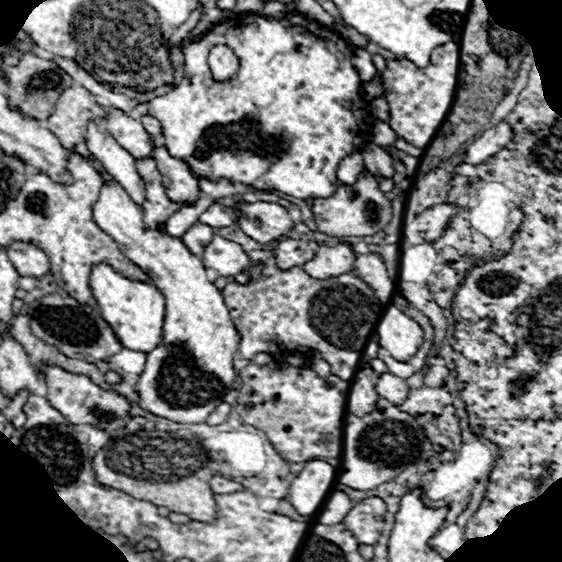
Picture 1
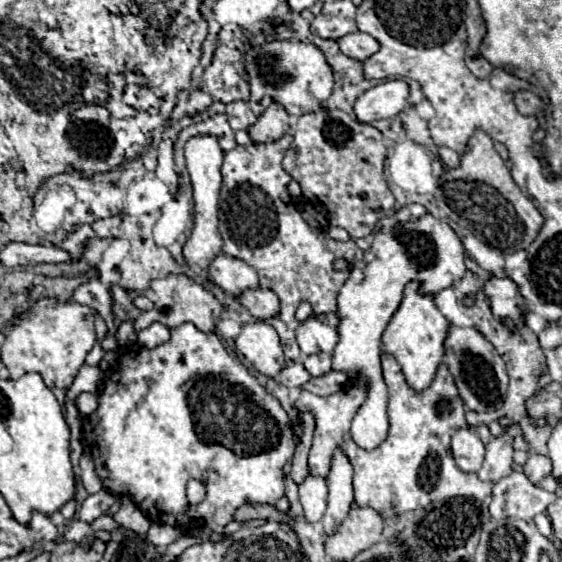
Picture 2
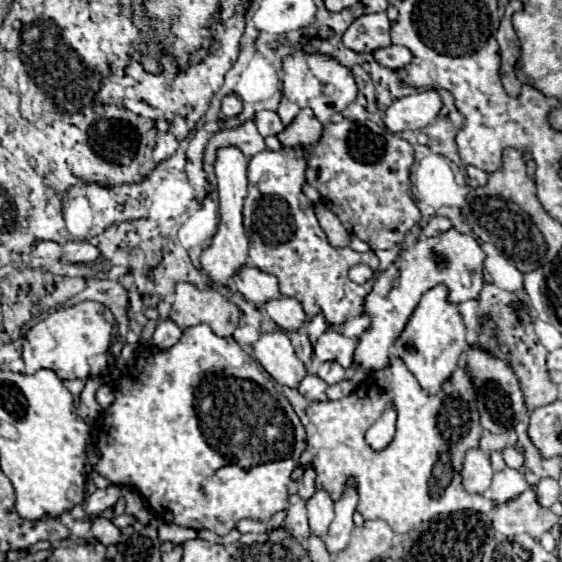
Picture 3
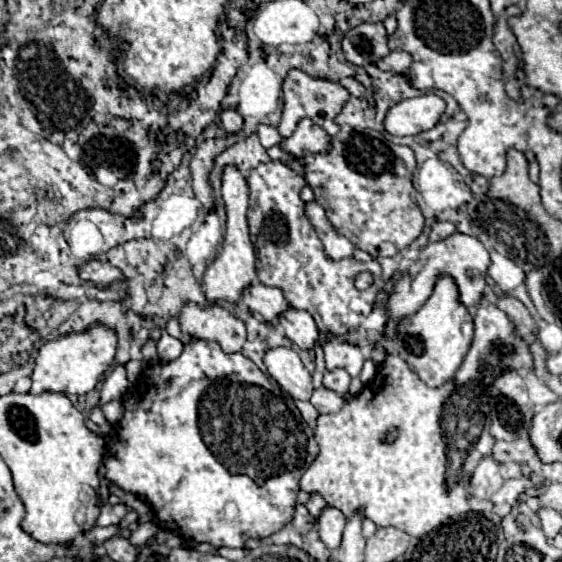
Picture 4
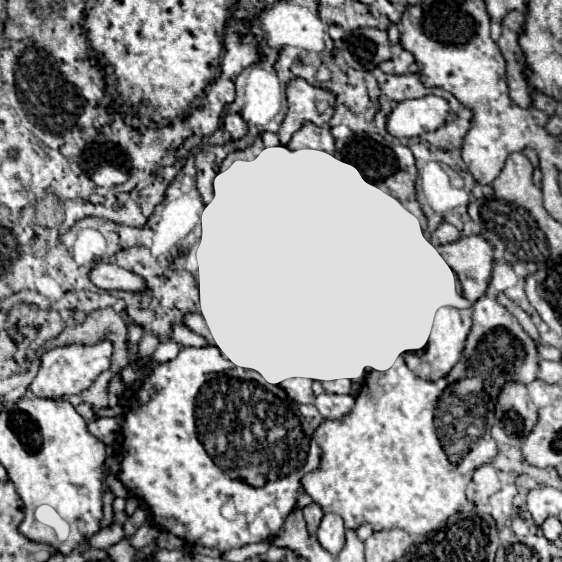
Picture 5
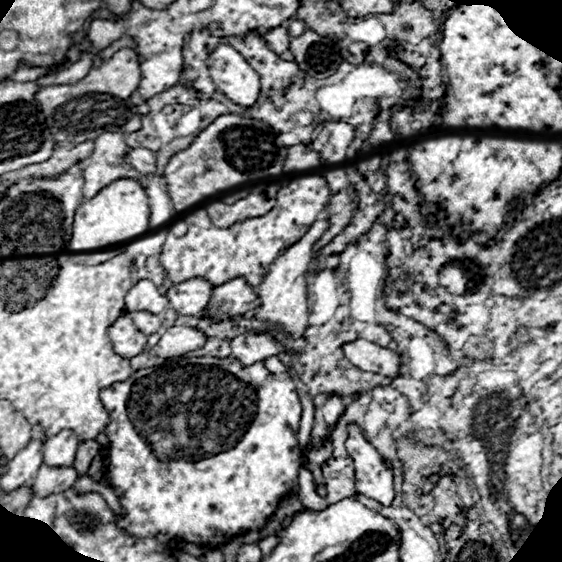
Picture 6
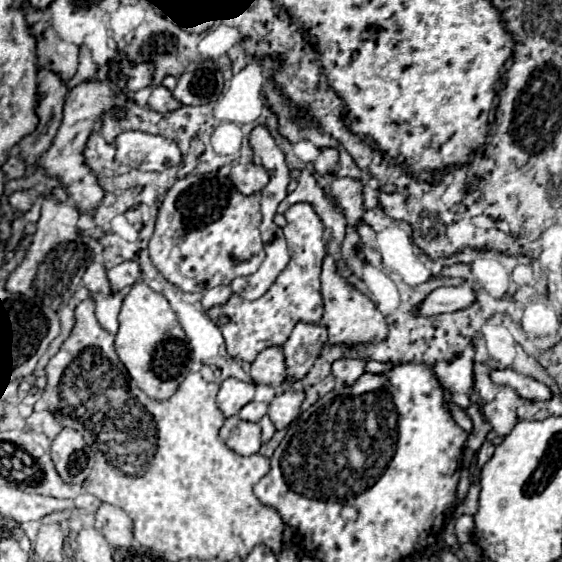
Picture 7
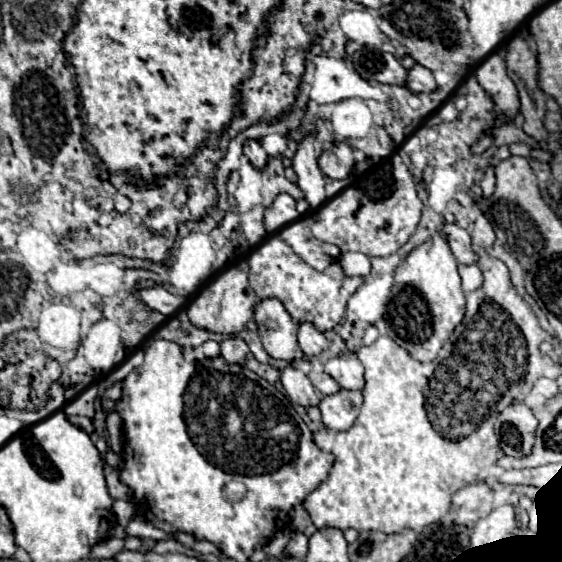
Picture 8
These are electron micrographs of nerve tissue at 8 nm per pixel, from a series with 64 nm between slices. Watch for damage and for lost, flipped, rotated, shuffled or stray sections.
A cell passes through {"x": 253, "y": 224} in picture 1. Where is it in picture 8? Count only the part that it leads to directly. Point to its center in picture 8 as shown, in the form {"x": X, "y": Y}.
{"x": 300, "y": 389}

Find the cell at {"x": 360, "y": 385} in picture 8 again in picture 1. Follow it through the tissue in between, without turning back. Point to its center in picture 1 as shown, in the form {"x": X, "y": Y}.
{"x": 227, "y": 258}

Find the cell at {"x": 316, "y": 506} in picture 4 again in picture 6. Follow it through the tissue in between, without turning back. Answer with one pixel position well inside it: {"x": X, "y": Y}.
{"x": 86, "y": 452}

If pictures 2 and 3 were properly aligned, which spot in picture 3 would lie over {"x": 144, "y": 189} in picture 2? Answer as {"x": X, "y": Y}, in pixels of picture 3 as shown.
{"x": 168, "y": 187}

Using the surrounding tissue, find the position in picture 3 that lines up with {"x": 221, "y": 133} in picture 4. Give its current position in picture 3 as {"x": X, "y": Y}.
{"x": 222, "y": 123}

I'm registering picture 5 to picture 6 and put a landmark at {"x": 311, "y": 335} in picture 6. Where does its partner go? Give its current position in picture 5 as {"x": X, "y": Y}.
{"x": 190, "y": 302}

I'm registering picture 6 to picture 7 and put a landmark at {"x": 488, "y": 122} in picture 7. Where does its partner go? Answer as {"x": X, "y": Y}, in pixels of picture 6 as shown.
{"x": 504, "y": 236}

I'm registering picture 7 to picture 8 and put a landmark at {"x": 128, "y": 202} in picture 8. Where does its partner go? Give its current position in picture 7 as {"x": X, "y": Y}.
{"x": 456, "y": 207}

